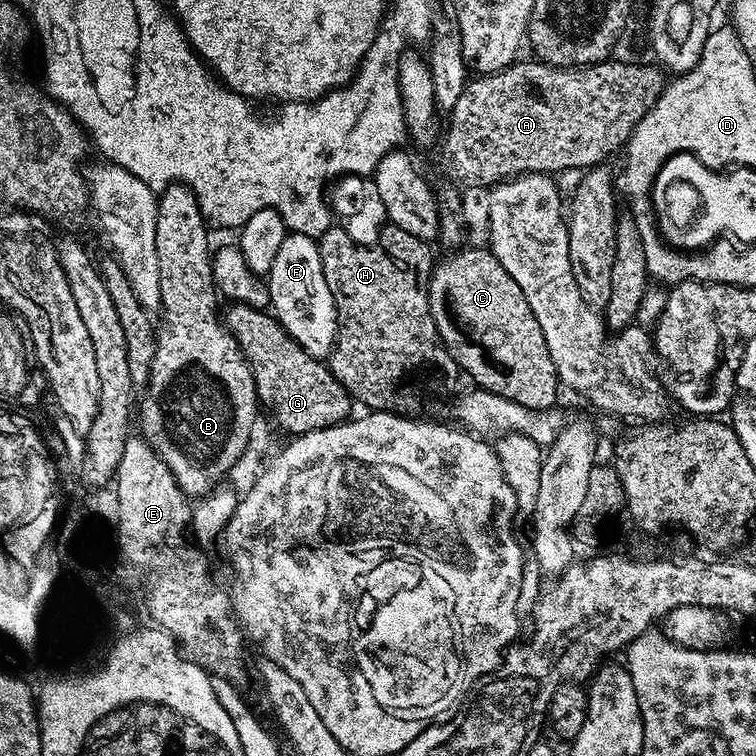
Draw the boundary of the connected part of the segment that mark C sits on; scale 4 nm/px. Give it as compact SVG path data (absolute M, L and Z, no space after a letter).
M461 247L453 251L444 261L437 263L432 269L428 281L428 297L434 322L438 326L438 334L452 355L461 373L465 372L473 380L477 389L484 389L509 399L531 410L542 410L553 407L557 403L556 388L558 381L554 362L550 362L550 350L546 350L546 338L542 338L542 330L538 326L538 318L534 318L534 310L530 310L530 302L526 302L526 294L518 287L518 282L506 274L502 262L487 247Z

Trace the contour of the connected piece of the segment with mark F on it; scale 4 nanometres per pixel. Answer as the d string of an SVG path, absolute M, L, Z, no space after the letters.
M287 233L267 275L266 287L271 309L288 336L312 357L327 359L335 347L339 316L322 272L319 243L300 233Z

